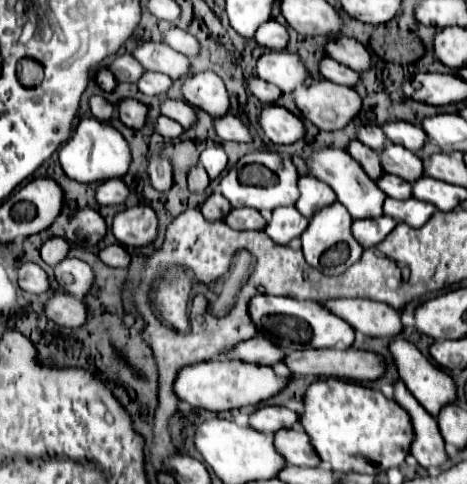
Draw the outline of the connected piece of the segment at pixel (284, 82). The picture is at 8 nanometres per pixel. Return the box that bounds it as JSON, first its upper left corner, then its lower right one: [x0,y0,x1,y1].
[255,51,307,91]

